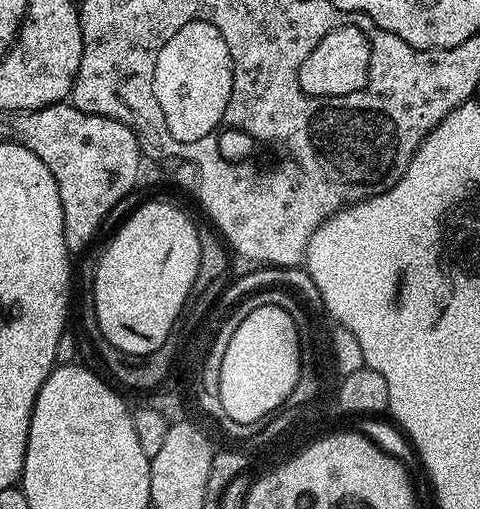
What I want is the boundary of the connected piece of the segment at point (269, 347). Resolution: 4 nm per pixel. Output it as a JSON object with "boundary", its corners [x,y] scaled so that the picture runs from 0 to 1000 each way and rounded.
{"boundary":[[[546,603],[502,631],[500,642],[485,644],[483,668],[467,684],[467,707],[458,715],[456,782],[475,817],[496,829],[554,825],[594,792],[613,766],[627,731],[633,695],[621,682],[625,650],[610,635],[608,623],[592,605]]]}

